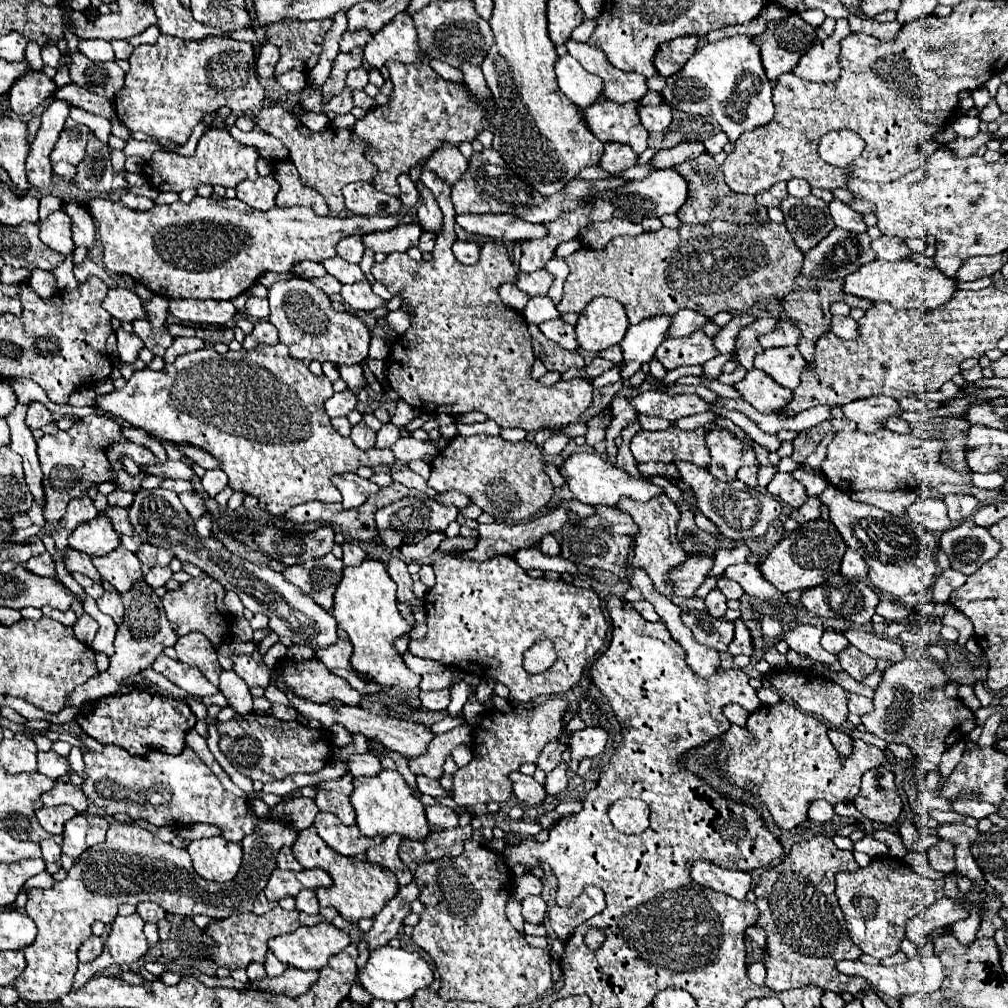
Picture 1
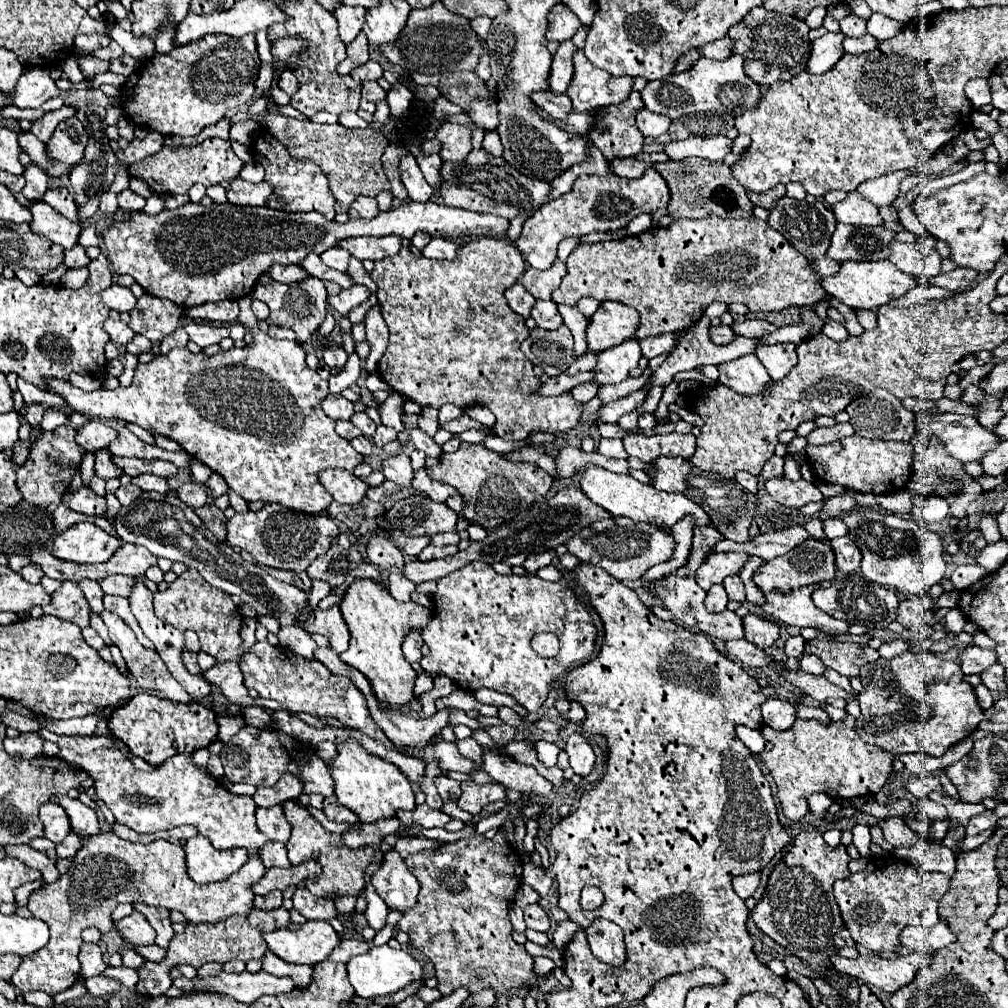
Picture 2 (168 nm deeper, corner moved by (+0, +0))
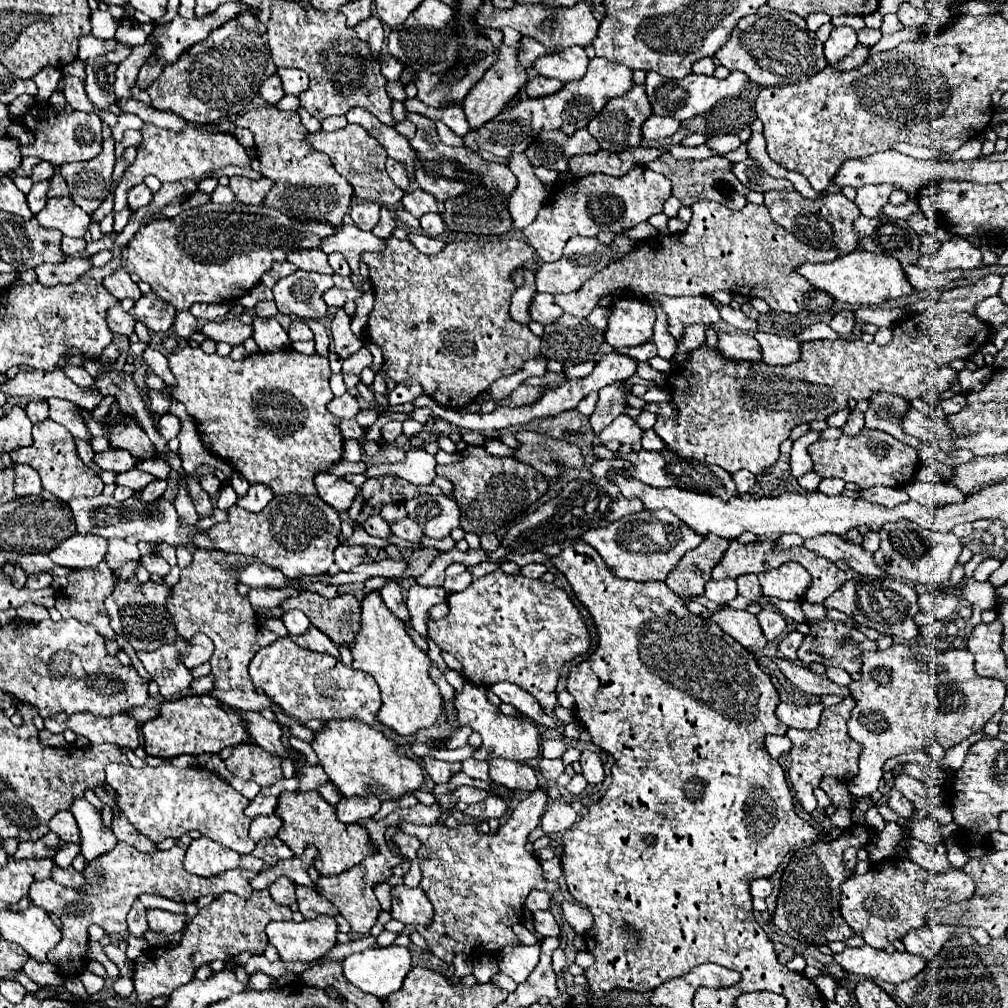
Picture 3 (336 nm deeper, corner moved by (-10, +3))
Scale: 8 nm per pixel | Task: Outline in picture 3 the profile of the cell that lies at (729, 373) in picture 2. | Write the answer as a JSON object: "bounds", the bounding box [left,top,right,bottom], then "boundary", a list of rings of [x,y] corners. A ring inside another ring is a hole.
{"bounds":[718,333,762,361],"boundary":[[[718,333],[720,347],[718,351],[728,361],[760,361],[762,349],[752,333]]]}

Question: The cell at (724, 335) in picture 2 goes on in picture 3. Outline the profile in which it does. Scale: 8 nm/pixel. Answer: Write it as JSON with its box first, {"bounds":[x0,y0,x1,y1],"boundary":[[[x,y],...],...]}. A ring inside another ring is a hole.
{"bounds":[678,325,710,353],"boundary":[[[692,325],[692,327],[688,327],[684,331],[684,337],[678,341],[678,353],[694,351],[702,343],[706,343],[706,331],[708,329],[710,329],[708,325]]]}

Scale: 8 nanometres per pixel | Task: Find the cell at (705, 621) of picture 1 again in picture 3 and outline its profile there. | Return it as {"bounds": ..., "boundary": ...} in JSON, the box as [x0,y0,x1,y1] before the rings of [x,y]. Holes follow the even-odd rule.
{"bounds":[772,657,850,697],"boundary":[[[772,657],[772,661],[776,663],[776,667],[786,675],[786,679],[796,685],[800,691],[808,693],[808,695],[840,695],[840,697],[848,697],[850,689],[844,685],[836,685],[834,681],[830,681],[826,675],[814,673],[812,669],[804,667],[804,665],[796,665],[790,659],[784,657]]]}

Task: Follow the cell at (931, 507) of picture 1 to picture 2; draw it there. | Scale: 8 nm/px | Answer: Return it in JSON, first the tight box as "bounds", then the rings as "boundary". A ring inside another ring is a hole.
{"bounds":[912,496,948,522],"boundary":[[[928,496],[928,498],[918,498],[912,512],[916,514],[918,520],[924,522],[940,522],[948,514],[948,502],[942,496]]]}

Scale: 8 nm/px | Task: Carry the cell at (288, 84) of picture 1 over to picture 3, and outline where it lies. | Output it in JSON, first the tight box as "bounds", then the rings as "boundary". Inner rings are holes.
{"bounds":[278,69,308,95],"boundary":[[[278,69],[278,75],[282,79],[282,87],[284,93],[290,95],[300,95],[306,87],[308,87],[308,75],[300,69]]]}

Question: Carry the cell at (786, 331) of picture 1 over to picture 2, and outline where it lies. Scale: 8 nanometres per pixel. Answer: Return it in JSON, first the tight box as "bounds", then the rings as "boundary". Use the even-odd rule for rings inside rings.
{"bounds":[730,320,776,338],"boundary":[[[766,320],[732,322],[730,328],[734,330],[734,334],[742,334],[742,336],[750,336],[750,338],[764,338],[764,336],[768,336],[768,334],[772,334],[776,330],[776,326],[766,322]]]}

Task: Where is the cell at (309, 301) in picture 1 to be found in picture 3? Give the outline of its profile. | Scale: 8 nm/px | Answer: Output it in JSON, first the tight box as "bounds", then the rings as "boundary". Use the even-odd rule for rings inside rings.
{"bounds":[274,271,332,321],"boundary":[[[296,271],[290,277],[280,279],[274,287],[274,301],[280,313],[296,315],[300,321],[318,321],[326,317],[328,305],[322,295],[332,287],[332,277],[310,271]]]}

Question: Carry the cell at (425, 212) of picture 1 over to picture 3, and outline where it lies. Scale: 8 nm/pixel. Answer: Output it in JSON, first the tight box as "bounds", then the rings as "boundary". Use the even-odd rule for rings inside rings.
{"bounds":[346,107,416,179],"boundary":[[[354,107],[352,111],[346,113],[346,119],[348,123],[356,123],[356,125],[362,125],[372,137],[378,139],[378,143],[382,143],[382,147],[386,147],[388,151],[388,157],[400,161],[408,173],[410,179],[416,179],[416,149],[410,145],[410,141],[400,135],[394,127],[388,127],[384,123],[380,123],[372,113],[364,111],[364,109],[358,109]]]}

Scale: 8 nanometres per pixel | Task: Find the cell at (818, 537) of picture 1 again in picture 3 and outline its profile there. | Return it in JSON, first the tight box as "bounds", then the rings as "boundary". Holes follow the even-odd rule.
{"bounds":[758,561,810,601],"boundary":[[[788,561],[772,571],[764,571],[758,579],[764,595],[790,601],[800,601],[804,591],[810,587],[810,575],[804,573],[804,567],[794,561]]]}

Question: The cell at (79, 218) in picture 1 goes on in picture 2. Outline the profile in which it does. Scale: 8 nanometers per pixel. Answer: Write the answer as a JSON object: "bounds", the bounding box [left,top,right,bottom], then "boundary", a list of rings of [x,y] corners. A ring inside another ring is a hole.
{"bounds":[42,188,78,222],"boundary":[[[52,188],[44,194],[42,198],[46,204],[50,204],[54,210],[58,210],[62,216],[70,218],[72,222],[78,222],[76,216],[76,206],[74,206],[74,198],[66,188]]]}

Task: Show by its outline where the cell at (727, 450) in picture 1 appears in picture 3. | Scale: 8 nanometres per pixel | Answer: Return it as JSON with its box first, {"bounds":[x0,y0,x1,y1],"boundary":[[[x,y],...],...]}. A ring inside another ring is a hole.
{"bounds":[654,275,1002,475],"boundary":[[[984,275],[974,285],[954,287],[942,293],[942,297],[922,313],[906,315],[894,329],[894,337],[888,345],[878,343],[862,343],[858,341],[844,341],[844,339],[822,339],[802,343],[800,361],[788,367],[772,367],[764,361],[760,363],[734,363],[724,361],[718,351],[708,349],[704,343],[700,349],[692,351],[688,357],[688,365],[680,367],[672,375],[672,403],[678,407],[678,419],[664,419],[658,417],[654,431],[664,437],[668,449],[676,451],[680,457],[698,459],[710,465],[720,465],[730,473],[738,469],[748,469],[754,475],[764,473],[772,467],[780,457],[780,443],[790,437],[792,427],[800,423],[808,423],[814,419],[826,419],[828,415],[842,411],[848,399],[868,399],[874,391],[890,391],[902,395],[906,399],[926,397],[928,393],[944,393],[952,389],[952,383],[958,381],[958,371],[950,367],[954,359],[972,357],[982,345],[990,343],[994,337],[994,329],[976,317],[976,305],[982,303],[990,295],[998,295],[1002,285],[1002,275]]]}

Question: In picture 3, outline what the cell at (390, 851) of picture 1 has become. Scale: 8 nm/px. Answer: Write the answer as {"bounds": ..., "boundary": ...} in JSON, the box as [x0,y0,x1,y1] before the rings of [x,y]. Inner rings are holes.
{"bounds":[392,887,432,925],"boundary":[[[392,887],[392,917],[404,925],[428,925],[432,919],[432,903],[420,887]]]}

